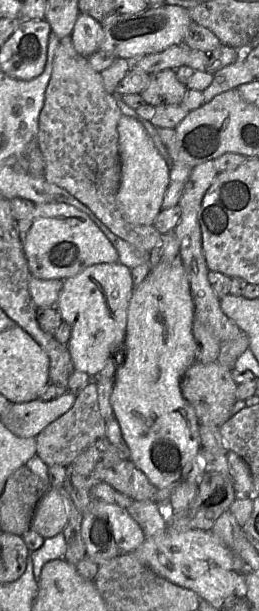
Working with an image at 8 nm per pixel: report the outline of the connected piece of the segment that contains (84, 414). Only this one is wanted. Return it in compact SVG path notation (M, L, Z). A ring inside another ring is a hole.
M90 381L83 390L76 394L72 407L36 436L36 455L48 467L52 465L68 467L84 450L97 440L106 437L107 422L100 413L97 395L97 384Z

